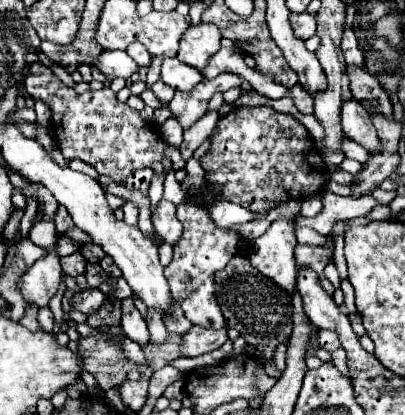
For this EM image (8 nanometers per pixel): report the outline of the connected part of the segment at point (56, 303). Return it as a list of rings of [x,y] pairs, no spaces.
[[[61,280],[57,294],[49,302],[49,307],[53,313],[54,319],[61,324],[61,332],[63,333],[67,332],[69,328],[68,323],[63,318],[64,312],[62,309],[62,299],[64,297],[65,290],[66,285]]]

